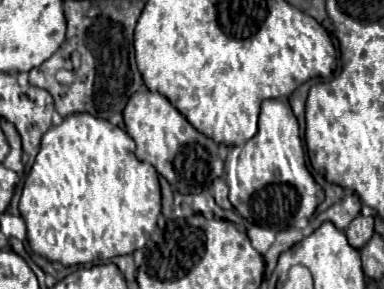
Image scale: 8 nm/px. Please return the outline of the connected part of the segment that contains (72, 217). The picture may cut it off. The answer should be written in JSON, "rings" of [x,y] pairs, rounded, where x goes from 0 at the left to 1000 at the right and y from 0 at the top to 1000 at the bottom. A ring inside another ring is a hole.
{"rings":[[[182,394],[156,436],[135,436],[109,471],[94,561],[63,630],[52,685],[52,740],[73,789],[73,844],[83,872],[156,907],[161,920],[229,913],[281,900],[313,879],[344,879],[370,858],[396,803],[422,720],[411,595],[396,567],[375,567],[349,533],[349,484],[328,450],[281,415],[219,394]]]}

